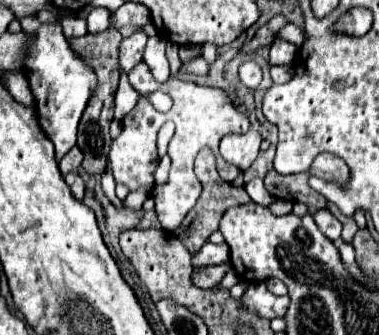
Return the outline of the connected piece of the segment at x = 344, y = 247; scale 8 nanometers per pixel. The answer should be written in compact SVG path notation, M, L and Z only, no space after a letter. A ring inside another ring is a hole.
M338 239L338 241L336 241L336 247L338 247L338 251L340 251L340 255L342 255L344 263L346 263L346 265L352 265L352 263L354 263L354 259L356 259L356 251L354 251L352 243L346 243L346 241Z

